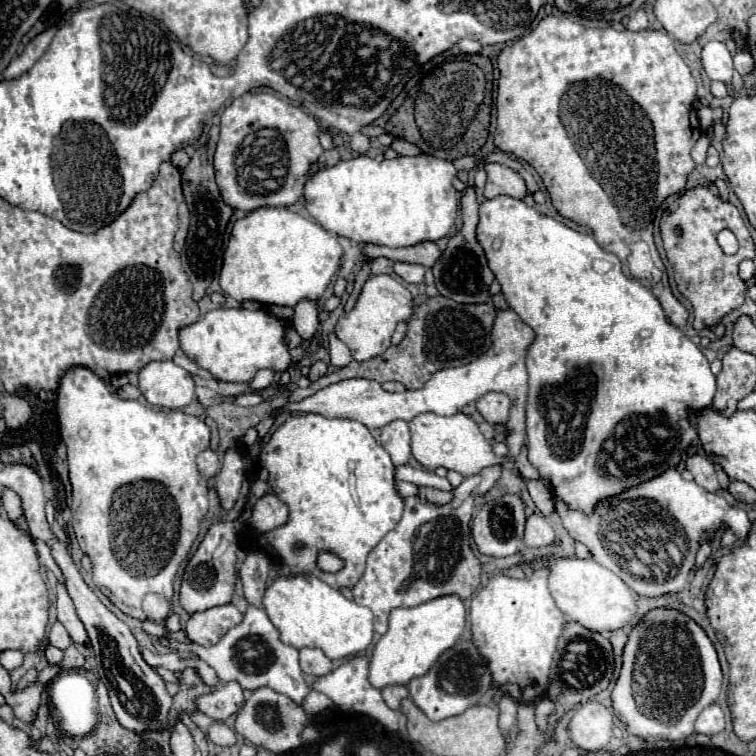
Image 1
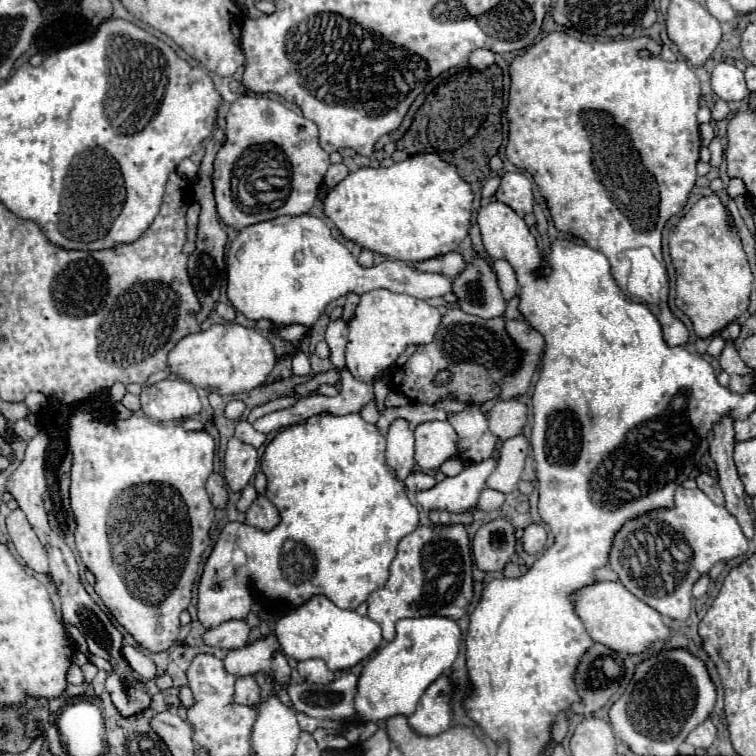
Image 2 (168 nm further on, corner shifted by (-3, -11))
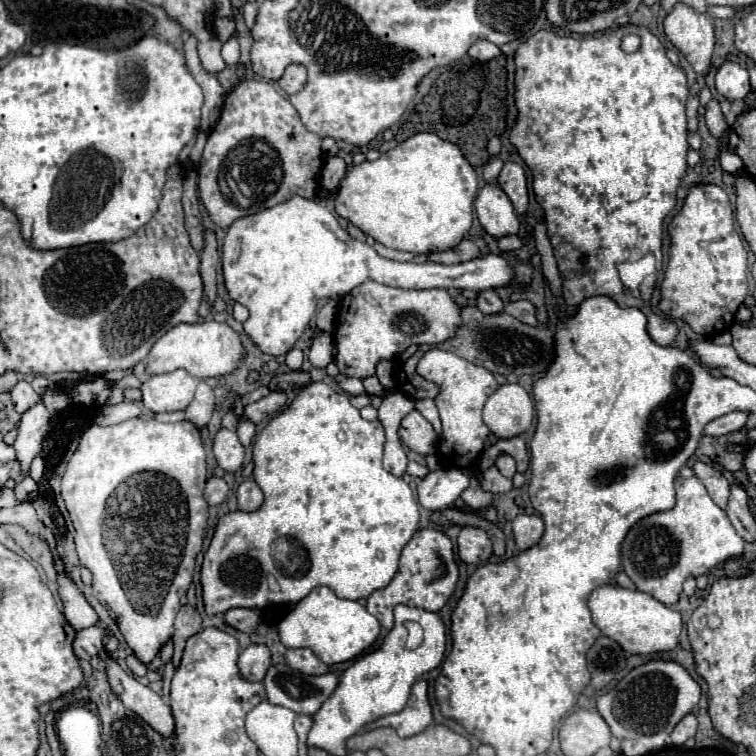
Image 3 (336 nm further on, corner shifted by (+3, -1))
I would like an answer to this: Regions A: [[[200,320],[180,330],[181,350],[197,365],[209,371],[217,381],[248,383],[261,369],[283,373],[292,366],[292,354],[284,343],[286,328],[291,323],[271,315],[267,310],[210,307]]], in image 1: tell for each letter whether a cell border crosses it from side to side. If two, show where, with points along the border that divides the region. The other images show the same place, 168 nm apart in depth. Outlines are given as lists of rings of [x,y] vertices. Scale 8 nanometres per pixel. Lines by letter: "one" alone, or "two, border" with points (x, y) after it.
A: one

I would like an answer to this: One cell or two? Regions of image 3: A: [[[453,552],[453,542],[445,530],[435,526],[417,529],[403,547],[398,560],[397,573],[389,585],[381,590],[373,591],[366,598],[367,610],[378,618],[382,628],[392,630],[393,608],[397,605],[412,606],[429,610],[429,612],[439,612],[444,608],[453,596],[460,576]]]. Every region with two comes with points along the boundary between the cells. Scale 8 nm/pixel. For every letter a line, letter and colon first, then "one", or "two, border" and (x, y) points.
A: one

